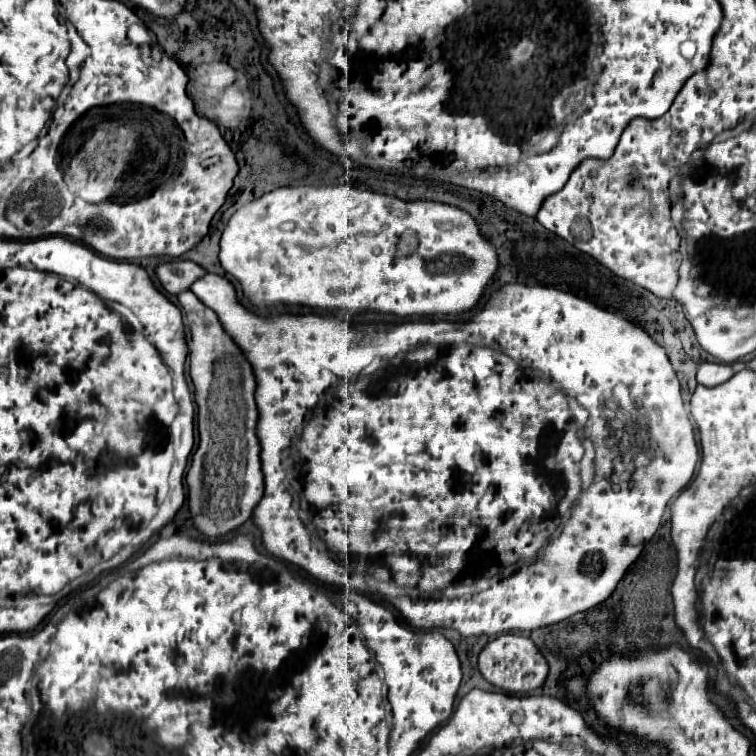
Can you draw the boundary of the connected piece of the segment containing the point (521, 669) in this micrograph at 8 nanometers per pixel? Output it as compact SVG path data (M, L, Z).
M505 633L505 635L495 637L483 647L483 651L479 653L479 671L489 683L493 683L495 687L503 691L527 693L527 691L537 689L545 681L549 667L547 667L545 657L539 653L539 649L533 645L529 637Z

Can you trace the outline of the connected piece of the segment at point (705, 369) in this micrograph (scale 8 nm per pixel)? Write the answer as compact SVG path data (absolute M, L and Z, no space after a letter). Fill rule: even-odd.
M703 361L699 365L699 371L697 371L697 381L705 387L715 387L715 385L721 385L725 383L727 379L731 379L737 371L745 369L747 365L745 363L711 363L711 361Z

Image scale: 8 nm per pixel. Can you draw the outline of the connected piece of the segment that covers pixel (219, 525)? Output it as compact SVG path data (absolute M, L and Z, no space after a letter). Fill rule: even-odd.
M191 291L179 293L177 299L185 309L187 325L191 329L189 373L199 407L199 447L185 477L189 487L189 511L195 527L207 539L215 539L249 519L253 507L263 495L263 473L259 461L261 445L255 435L259 421L255 405L255 375L251 363L227 335L215 311L205 307Z

